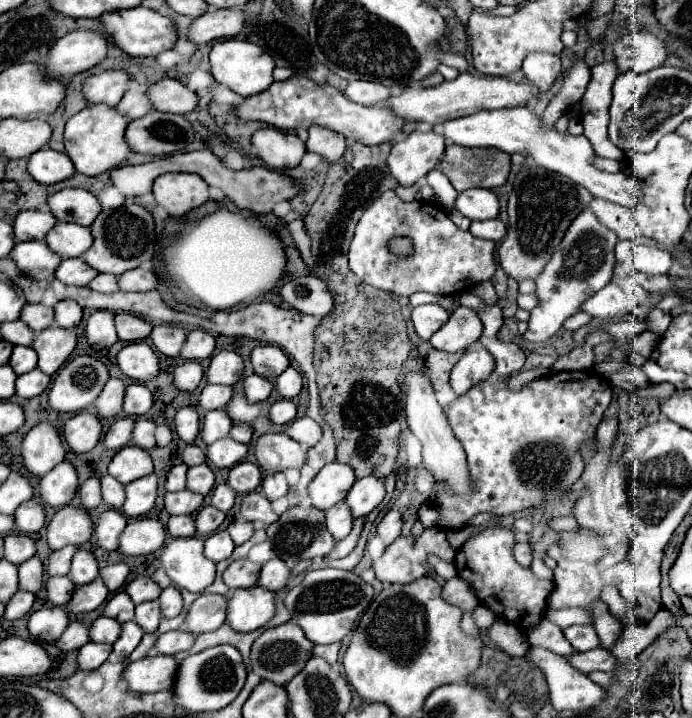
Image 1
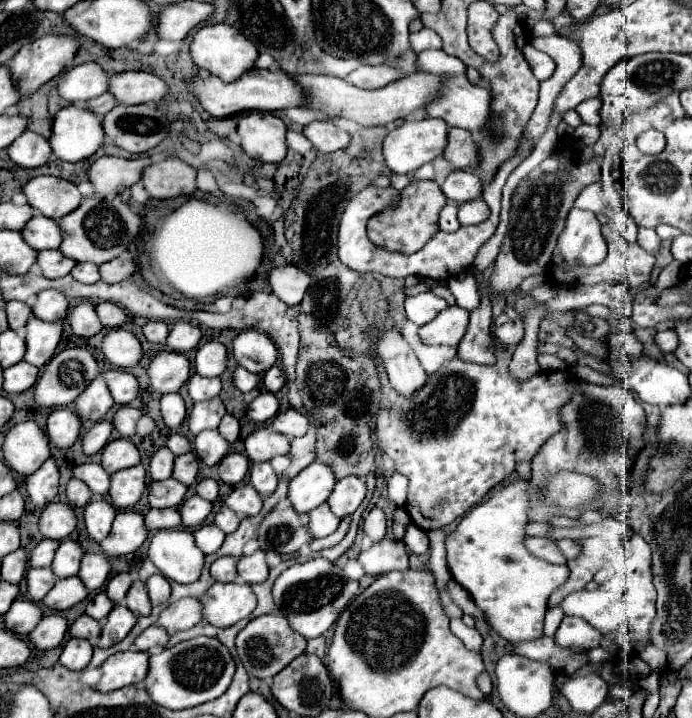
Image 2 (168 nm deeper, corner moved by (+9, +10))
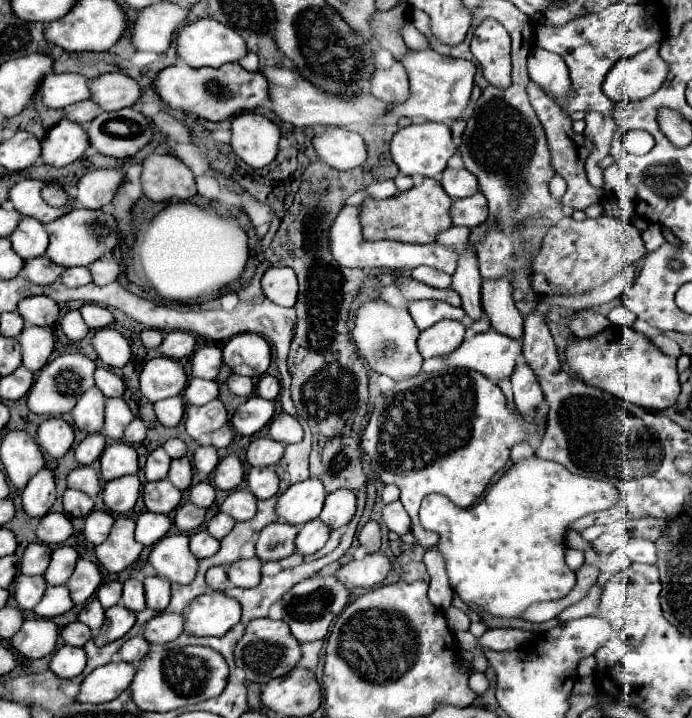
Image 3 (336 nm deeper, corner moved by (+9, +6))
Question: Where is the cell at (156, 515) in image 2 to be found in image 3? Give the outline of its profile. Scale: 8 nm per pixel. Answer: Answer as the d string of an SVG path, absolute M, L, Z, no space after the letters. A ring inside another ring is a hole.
M141 513L137 517L137 529L135 529L135 539L143 545L153 545L157 543L161 537L167 535L167 531L171 529L173 521L169 519L169 515L157 515L157 513Z

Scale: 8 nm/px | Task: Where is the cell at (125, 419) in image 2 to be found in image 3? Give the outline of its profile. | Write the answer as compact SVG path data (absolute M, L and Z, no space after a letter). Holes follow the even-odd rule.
M107 399L105 403L105 435L107 437L121 441L123 431L133 419L135 415L131 413L131 409L127 407L123 399Z

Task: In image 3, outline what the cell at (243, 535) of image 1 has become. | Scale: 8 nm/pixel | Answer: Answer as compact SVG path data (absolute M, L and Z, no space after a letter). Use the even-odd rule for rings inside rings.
M217 513L217 515L209 521L207 531L209 531L215 539L221 541L225 535L231 533L233 527L235 527L235 519L233 519L231 515L227 515L227 513Z

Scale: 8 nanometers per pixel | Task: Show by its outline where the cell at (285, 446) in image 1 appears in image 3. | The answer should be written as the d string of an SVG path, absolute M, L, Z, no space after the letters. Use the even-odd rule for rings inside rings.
M257 437L251 441L249 449L247 449L247 461L253 467L269 467L279 463L279 459L283 457L285 445L271 439L271 437Z

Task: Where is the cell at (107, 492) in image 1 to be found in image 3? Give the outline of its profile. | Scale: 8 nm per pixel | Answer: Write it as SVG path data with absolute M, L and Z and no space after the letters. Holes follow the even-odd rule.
M77 467L69 473L67 477L67 485L73 489L79 489L91 497L95 497L101 491L101 483L99 483L99 475L95 473L93 467Z

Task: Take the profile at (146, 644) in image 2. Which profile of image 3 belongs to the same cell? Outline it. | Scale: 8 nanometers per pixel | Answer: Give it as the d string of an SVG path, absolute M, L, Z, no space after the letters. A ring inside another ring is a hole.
M137 635L137 637L127 639L123 643L123 647L119 649L117 657L123 659L123 661L129 661L129 663L139 663L149 651L151 651L151 643L145 641L143 635Z

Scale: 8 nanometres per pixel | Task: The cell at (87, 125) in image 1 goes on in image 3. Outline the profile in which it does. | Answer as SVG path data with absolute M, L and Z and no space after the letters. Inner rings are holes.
M61 119L53 129L49 129L47 137L41 141L43 153L41 159L53 167L65 167L65 161L77 161L85 149L89 147L87 131L81 123Z

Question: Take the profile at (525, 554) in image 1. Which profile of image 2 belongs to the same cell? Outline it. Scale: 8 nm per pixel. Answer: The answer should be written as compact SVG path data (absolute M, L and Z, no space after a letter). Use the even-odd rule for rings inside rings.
M529 537L525 541L527 549L535 555L535 557L541 557L545 561L551 561L551 563L559 563L559 565L565 565L567 559L563 557L563 553L559 551L559 547L555 545L553 539L547 539L547 537Z

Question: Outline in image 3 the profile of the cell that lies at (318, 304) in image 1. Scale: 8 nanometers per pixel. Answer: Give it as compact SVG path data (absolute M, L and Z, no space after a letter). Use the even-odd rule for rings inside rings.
M289 267L267 269L261 279L261 287L263 287L265 295L281 307L293 307L297 301L299 283L297 283L295 271L291 271Z

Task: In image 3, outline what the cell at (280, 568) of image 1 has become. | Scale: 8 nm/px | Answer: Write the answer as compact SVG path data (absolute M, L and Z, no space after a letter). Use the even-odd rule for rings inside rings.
M259 557L235 561L227 573L235 587L257 587L261 581L261 561Z

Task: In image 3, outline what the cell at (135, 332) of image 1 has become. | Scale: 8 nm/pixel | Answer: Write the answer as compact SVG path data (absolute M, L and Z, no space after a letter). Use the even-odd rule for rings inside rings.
M83 305L79 311L81 311L85 323L87 323L91 329L109 327L109 325L115 321L113 315L111 315L111 311L105 309L105 307L101 307L101 305Z

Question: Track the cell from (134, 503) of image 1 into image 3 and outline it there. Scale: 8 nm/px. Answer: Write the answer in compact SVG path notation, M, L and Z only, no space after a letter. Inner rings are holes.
M125 475L113 481L105 483L103 489L103 501L105 507L113 513L127 513L129 509L133 509L135 501L139 499L139 477L137 475Z

